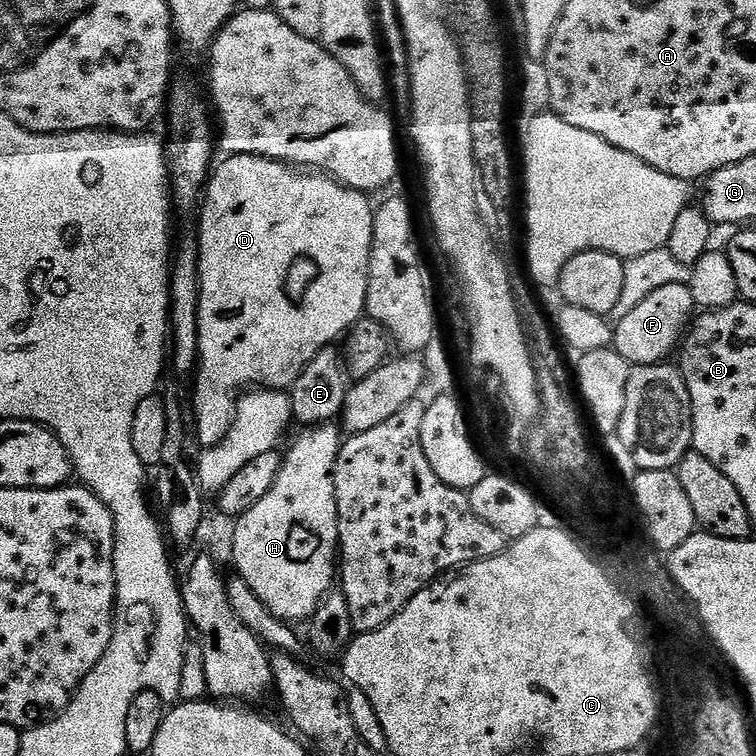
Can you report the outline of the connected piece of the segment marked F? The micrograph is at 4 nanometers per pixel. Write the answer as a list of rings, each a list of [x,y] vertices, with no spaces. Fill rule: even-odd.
[[[675,283],[654,290],[650,297],[634,310],[623,313],[613,329],[613,347],[626,358],[629,365],[658,364],[675,351],[688,330],[696,312],[693,302],[693,292],[689,285]]]

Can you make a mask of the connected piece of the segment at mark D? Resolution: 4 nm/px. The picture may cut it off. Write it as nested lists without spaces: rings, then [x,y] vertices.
[[[242,154],[241,156],[228,156],[224,161],[215,165],[214,171],[209,175],[208,183],[204,189],[202,203],[198,209],[198,217],[200,216],[200,228],[198,227],[198,235],[200,237],[200,305],[198,306],[198,346],[200,347],[200,362],[194,373],[196,379],[196,393],[193,394],[192,400],[196,403],[196,432],[194,428],[194,436],[200,439],[199,447],[216,448],[222,442],[222,438],[226,438],[226,434],[230,430],[230,426],[234,422],[234,414],[236,413],[236,401],[241,390],[248,390],[255,386],[257,389],[270,388],[273,390],[288,390],[292,384],[302,374],[302,370],[310,361],[315,358],[324,348],[335,345],[336,339],[340,335],[343,337],[359,320],[365,315],[366,294],[368,293],[368,267],[372,261],[372,218],[374,215],[374,204],[371,204],[369,197],[365,193],[347,188],[340,181],[332,179],[331,176],[320,170],[305,170],[300,166],[285,164],[283,160],[271,160],[265,156],[251,156],[250,154]]]

